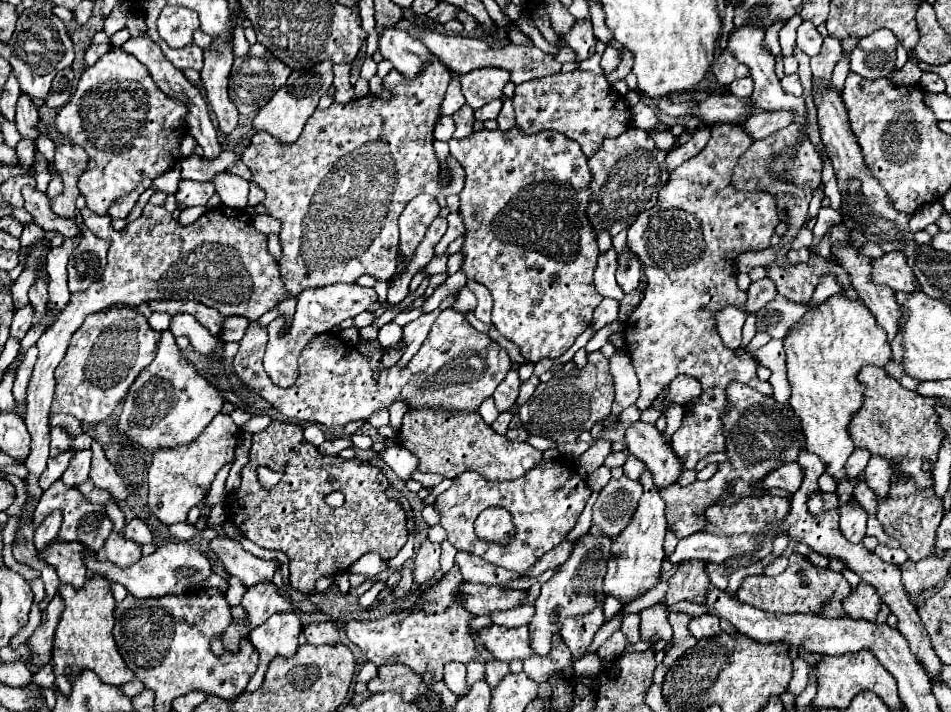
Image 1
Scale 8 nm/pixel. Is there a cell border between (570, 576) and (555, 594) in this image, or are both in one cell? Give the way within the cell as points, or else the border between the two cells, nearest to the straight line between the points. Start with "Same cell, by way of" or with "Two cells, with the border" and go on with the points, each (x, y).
Same cell, by way of (562, 583)

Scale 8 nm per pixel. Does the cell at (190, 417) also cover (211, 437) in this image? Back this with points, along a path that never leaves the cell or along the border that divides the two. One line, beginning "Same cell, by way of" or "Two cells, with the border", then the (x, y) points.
Two cells, with the border (153, 452), (164, 448), (188, 445), (222, 412)

